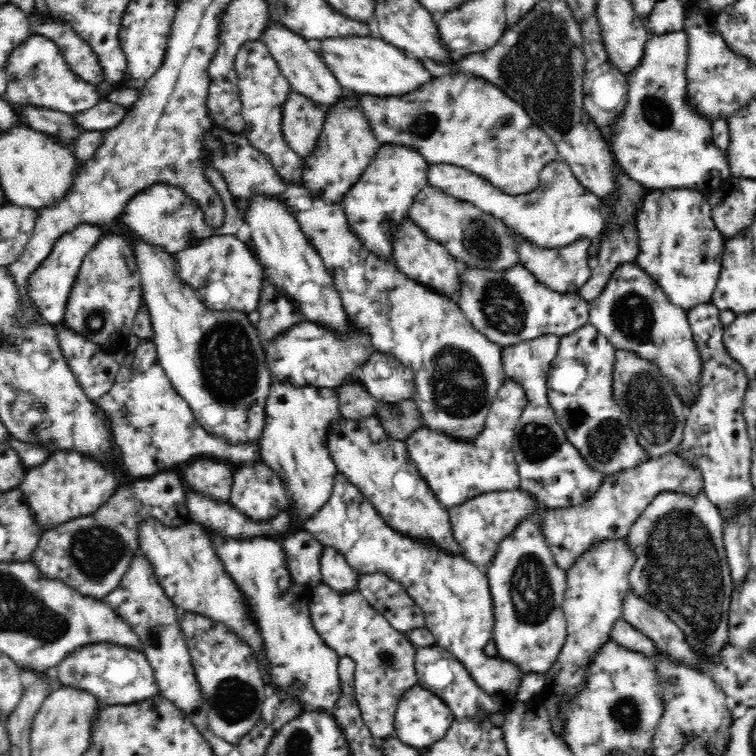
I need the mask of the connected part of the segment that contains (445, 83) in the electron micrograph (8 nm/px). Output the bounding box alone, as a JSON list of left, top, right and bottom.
[356,72,561,196]

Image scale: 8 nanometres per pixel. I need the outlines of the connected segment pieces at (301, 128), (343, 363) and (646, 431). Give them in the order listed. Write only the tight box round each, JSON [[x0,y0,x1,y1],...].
[[282,91,324,160],[263,320,376,389],[612,349,688,459]]

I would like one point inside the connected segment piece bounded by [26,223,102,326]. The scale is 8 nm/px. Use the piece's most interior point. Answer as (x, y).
(49, 286)

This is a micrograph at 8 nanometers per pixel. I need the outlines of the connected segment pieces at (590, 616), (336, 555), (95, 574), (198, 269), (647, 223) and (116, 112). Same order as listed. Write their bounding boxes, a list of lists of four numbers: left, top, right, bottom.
[[536,536,637,734],[320,545,358,592],[30,472,194,600],[172,235,265,314],[635,188,725,310],[73,99,127,131]]

